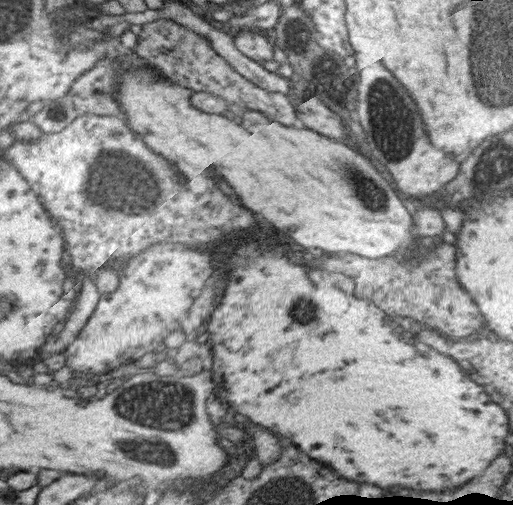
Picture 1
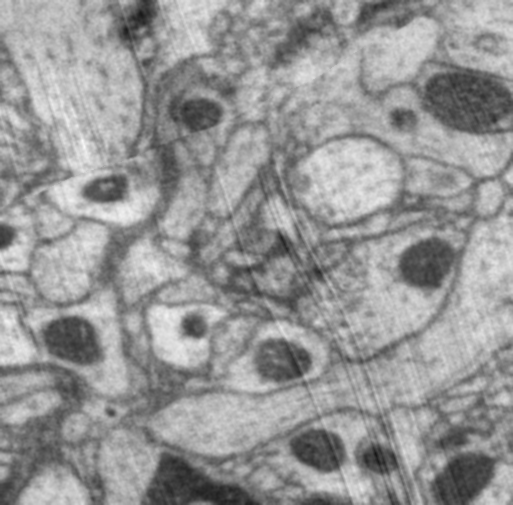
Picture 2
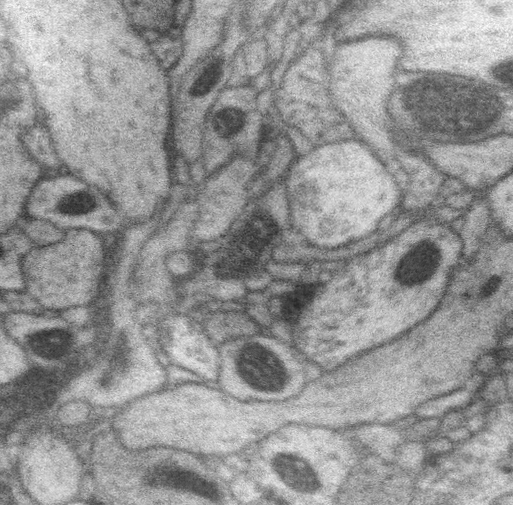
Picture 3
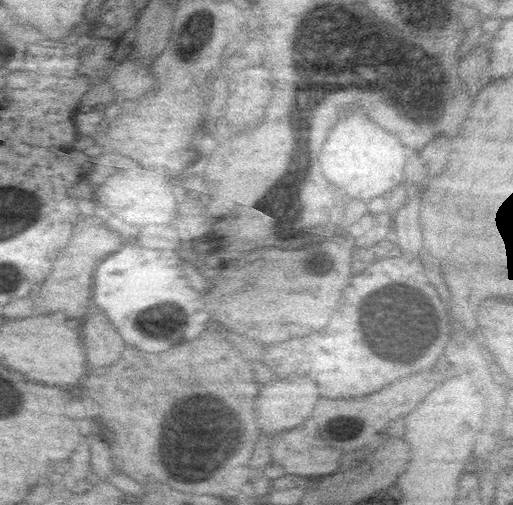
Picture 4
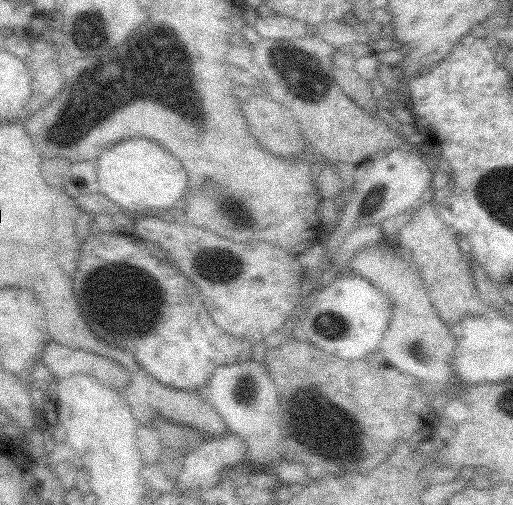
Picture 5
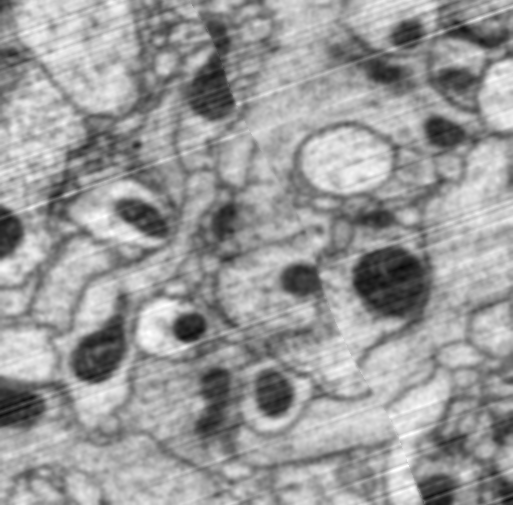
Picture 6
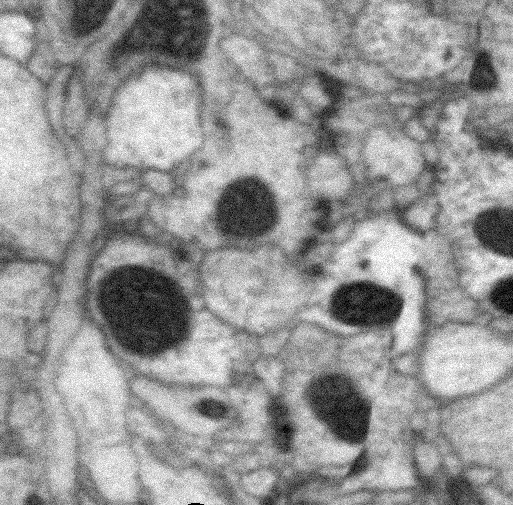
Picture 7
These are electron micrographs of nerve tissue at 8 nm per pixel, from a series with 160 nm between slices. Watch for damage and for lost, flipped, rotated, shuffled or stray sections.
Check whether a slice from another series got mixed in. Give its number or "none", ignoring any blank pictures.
1

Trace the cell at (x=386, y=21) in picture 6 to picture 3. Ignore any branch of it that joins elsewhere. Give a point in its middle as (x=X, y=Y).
(x=362, y=75)

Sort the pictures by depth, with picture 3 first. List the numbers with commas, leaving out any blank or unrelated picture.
3, 2, 6, 5, 4, 7

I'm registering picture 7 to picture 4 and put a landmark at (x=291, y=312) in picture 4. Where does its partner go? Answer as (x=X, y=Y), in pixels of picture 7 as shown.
(x=241, y=301)

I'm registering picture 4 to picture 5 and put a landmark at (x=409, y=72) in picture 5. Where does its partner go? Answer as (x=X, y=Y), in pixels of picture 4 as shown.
(x=87, y=75)

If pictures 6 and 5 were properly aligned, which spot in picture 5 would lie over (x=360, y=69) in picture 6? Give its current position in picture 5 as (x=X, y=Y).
(x=137, y=83)

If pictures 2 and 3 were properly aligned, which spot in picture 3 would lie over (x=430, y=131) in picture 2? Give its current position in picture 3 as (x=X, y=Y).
(x=419, y=135)

